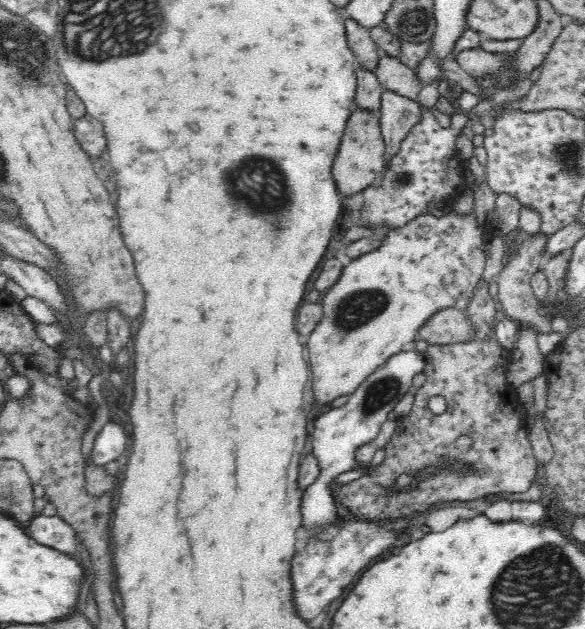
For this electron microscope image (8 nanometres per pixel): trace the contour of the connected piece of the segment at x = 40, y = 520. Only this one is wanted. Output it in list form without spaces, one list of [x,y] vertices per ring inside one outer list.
[[[34,515],[28,524],[29,534],[41,545],[54,548],[64,554],[74,553],[77,544],[77,534],[72,525],[62,517]]]

